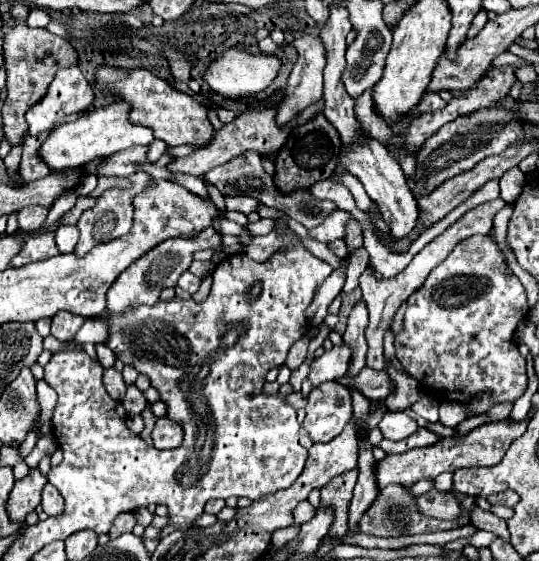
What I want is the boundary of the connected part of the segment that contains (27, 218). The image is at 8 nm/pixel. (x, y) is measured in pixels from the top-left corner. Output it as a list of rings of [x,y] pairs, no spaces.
[[[29,205],[25,209],[21,209],[17,213],[17,221],[19,221],[19,229],[21,231],[37,231],[43,223],[45,223],[45,217],[47,217],[47,207],[41,207],[41,205]]]

